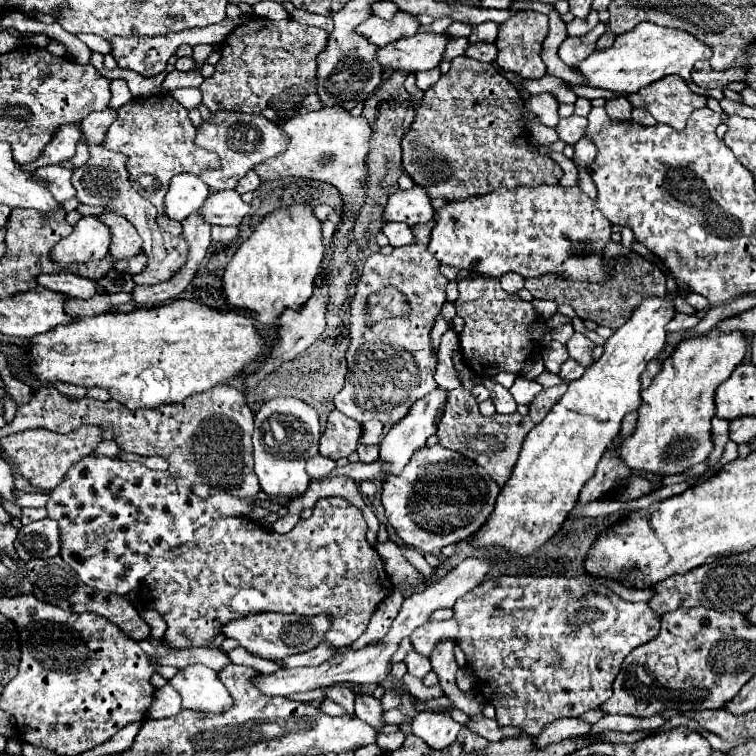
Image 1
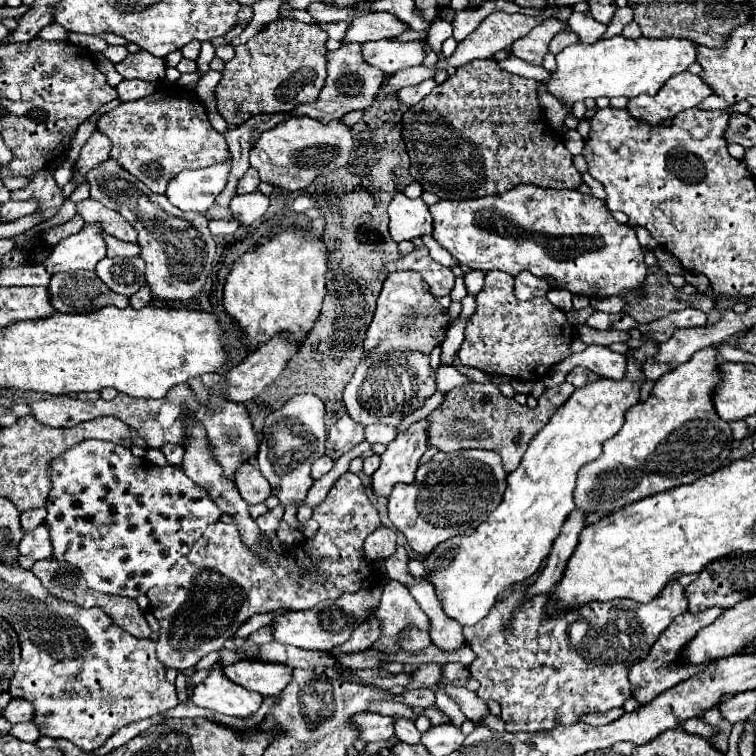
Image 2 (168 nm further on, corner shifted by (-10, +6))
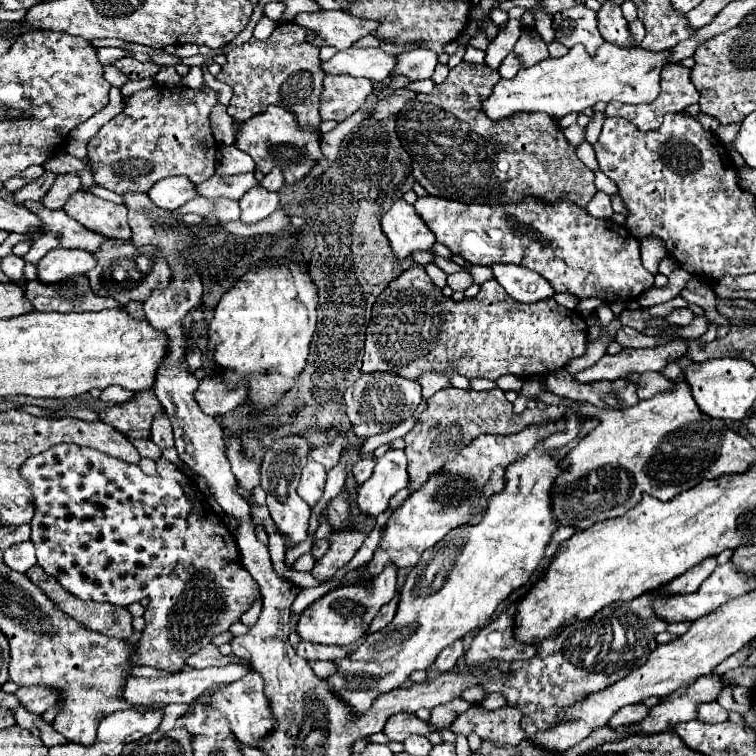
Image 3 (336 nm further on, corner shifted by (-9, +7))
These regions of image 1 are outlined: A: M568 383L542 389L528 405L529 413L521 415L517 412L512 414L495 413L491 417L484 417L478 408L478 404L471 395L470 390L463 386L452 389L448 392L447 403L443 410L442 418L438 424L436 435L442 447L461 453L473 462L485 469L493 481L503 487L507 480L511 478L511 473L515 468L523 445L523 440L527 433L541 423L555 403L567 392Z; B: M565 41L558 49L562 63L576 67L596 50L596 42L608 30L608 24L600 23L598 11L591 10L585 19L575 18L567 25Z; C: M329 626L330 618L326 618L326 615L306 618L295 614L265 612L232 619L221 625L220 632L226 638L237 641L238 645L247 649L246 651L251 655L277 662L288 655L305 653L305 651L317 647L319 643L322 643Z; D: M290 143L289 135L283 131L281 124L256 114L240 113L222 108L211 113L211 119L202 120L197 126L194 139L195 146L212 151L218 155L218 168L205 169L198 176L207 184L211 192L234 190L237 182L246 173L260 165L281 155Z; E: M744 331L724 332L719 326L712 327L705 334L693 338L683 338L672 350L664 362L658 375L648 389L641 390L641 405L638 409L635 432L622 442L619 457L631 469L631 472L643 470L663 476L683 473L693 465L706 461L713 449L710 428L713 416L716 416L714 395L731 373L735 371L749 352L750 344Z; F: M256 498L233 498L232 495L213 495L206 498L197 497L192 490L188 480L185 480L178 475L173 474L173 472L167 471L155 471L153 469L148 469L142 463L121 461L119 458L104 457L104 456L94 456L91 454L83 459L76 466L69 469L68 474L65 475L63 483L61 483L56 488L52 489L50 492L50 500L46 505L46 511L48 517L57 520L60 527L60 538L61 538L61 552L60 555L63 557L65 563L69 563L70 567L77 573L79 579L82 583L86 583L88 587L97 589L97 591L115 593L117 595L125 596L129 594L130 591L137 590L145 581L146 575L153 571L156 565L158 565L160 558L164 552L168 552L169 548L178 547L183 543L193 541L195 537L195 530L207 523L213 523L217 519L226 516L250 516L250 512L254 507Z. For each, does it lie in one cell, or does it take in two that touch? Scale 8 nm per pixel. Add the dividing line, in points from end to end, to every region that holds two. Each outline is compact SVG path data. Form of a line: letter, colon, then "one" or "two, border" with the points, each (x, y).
A: one
B: two, border (599, 23), (584, 34), (568, 36)
C: one
D: one
E: one
F: one

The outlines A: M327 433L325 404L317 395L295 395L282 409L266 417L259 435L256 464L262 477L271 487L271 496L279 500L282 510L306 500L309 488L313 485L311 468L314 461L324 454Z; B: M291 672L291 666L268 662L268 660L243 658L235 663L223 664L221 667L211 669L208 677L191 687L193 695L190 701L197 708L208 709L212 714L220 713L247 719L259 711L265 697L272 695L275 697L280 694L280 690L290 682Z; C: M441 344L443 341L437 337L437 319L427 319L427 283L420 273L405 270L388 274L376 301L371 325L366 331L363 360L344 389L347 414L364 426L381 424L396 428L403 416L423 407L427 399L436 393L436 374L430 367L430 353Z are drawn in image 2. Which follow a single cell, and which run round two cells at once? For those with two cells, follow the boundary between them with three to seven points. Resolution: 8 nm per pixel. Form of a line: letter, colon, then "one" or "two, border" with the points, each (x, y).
A: one
B: two, border (221, 667), (221, 672), (228, 679), (251, 691), (258, 692), (264, 697)
C: two, border (429, 355), (417, 351), (393, 351), (383, 355), (364, 356)

